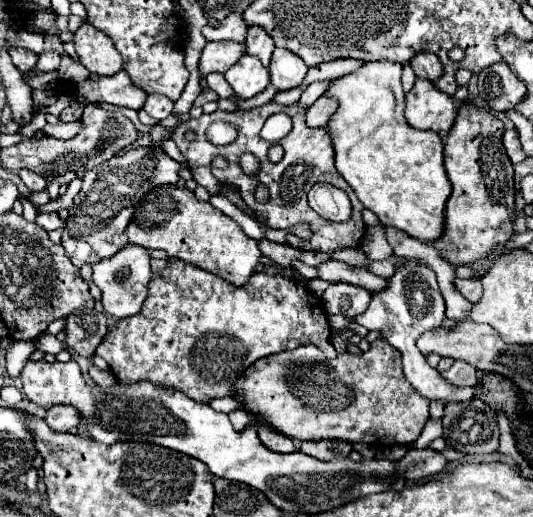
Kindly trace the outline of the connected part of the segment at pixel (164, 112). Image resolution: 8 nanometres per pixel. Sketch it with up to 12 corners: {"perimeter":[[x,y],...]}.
{"perimeter":[[148,95],[142,109],[158,121],[172,113],[164,95]]}

